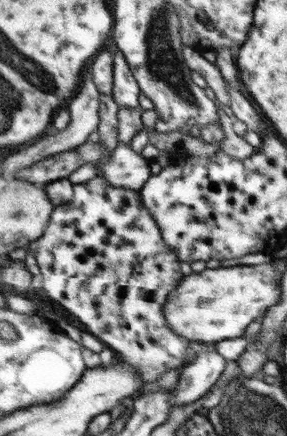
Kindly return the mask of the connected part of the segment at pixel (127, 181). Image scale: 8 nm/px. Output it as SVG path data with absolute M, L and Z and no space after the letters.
M116 144L116 151L104 162L101 168L101 174L107 178L110 186L114 188L126 188L126 190L138 191L143 184L150 178L150 170L148 169L150 161L135 154L129 145Z

